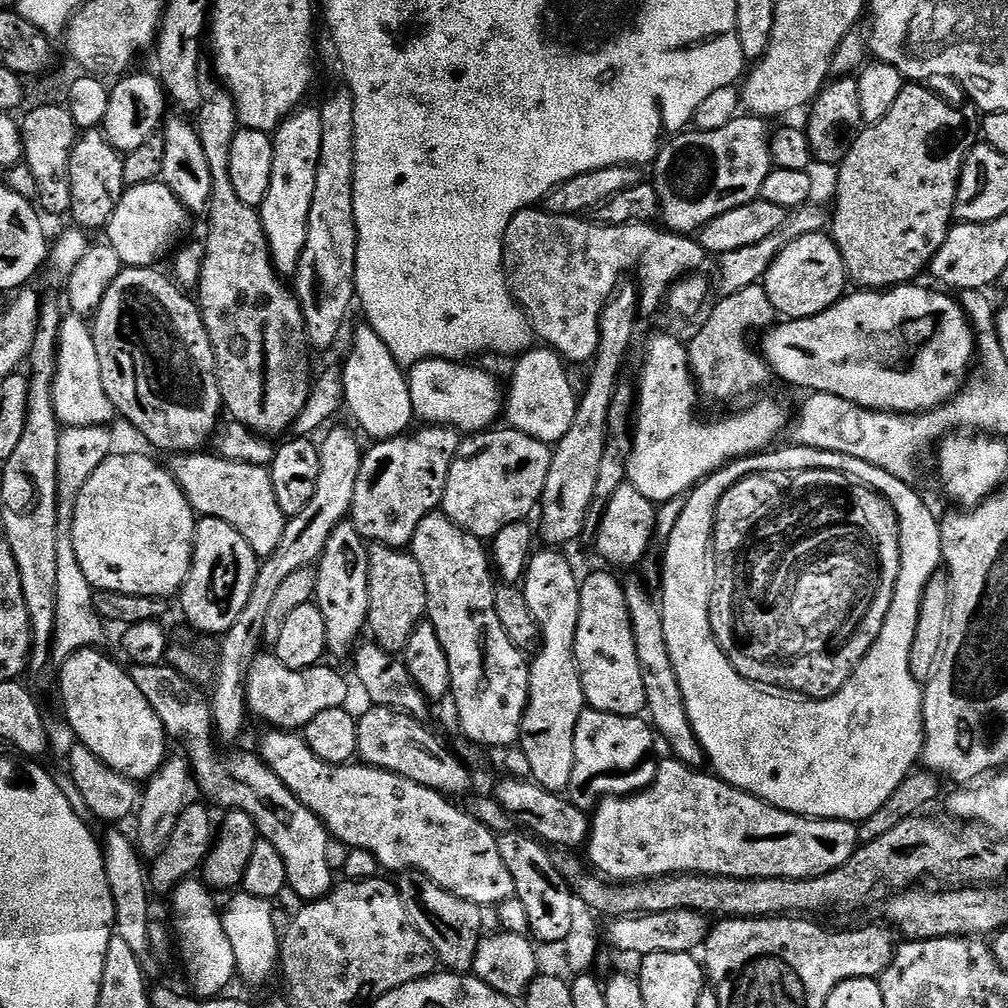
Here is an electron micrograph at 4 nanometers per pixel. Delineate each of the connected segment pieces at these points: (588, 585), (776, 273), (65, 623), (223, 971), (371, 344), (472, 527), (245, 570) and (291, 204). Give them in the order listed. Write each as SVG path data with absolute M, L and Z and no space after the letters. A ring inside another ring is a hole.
M592 572L580 580L580 613L576 631L576 665L584 698L589 708L619 716L640 716L646 709L646 690L642 686L642 670L638 666L638 650L634 650L634 630L630 626L630 610L626 606L621 581L608 572Z
M815 232L806 234L785 246L778 254L778 258L774 258L762 283L770 302L781 317L801 320L817 316L834 307L845 295L844 284L847 285L849 279L842 262L842 254L831 235Z
M65 427L58 438L58 460L57 460L57 488L59 490L59 512L57 514L57 586L55 594L55 626L53 628L53 636L51 638L50 659L55 667L60 667L70 659L76 652L83 648L104 648L108 642L104 621L97 614L96 608L93 606L93 598L95 596L92 583L86 578L86 574L82 574L82 566L78 566L78 554L74 554L74 542L72 541L72 519L74 518L74 510L76 509L76 495L82 490L82 486L86 486L86 482L90 482L90 474L94 474L94 470L98 470L98 466L102 466L102 462L106 462L108 456L113 455L112 436L107 427L93 428L70 428Z
M196 878L183 880L170 894L172 900L172 920L170 919L170 928L174 933L174 944L180 948L180 960L184 963L184 972L188 975L188 984L191 995L202 999L210 1000L220 998L225 995L224 992L232 984L232 979L237 979L236 963L234 962L234 949L230 947L230 938L226 938L226 930L222 926L222 912L216 908L217 897L213 895L207 884Z
M362 324L355 332L352 350L342 366L344 406L373 441L403 435L415 419L407 375L377 332Z
M496 426L491 430L477 432L469 435L467 438L461 439L460 447L456 449L456 456L452 459L452 465L450 466L450 474L446 478L446 488L444 490L444 501L442 503L442 511L445 516L448 516L450 522L454 522L464 532L468 532L470 535L475 536L477 540L481 542L491 541L493 536L498 534L498 530L504 529L505 526L511 524L518 524L529 519L528 515L537 511L540 503L540 495L544 493L544 487L546 486L546 478L550 474L550 462L552 461L553 449L549 445L538 441L536 438L532 438L529 434L519 432L509 426Z
M200 516L196 522L196 533L192 543L192 565L178 593L180 608L184 611L189 626L197 628L200 632L209 632L213 638L219 638L226 630L230 630L238 614L246 610L246 602L250 600L250 590L254 590L257 567L258 557L254 554L250 542L246 542L246 538L242 538L242 534L238 534L238 530L230 526L230 522L222 522L213 516Z
M301 106L276 127L272 136L272 169L270 190L260 203L262 230L268 239L272 264L281 277L295 277L302 246L306 246L306 226L310 218L310 202L314 202L314 178L318 178L318 154L322 152L320 109Z

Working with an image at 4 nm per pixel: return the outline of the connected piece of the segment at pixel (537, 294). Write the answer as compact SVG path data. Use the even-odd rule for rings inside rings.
M536 206L523 208L510 222L504 235L504 277L508 279L509 292L528 317L535 339L557 352L565 361L587 365L598 350L602 310L622 282L623 276L620 275L631 268L636 268L639 311L652 316L662 308L668 289L681 276L703 269L700 267L706 253L699 239L657 228L652 224L601 224L592 218L555 216Z

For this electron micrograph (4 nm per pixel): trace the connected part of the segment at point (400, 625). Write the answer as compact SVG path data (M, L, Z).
M372 544L367 549L369 586L367 590L367 629L372 632L373 643L392 655L401 653L410 634L425 619L428 609L426 582L422 578L422 566L411 551L388 548L384 544Z

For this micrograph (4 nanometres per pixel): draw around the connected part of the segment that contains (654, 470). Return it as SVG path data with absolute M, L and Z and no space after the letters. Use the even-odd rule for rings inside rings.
M676 336L654 337L644 352L640 389L637 387L634 392L634 431L627 483L655 506L687 497L700 481L733 460L767 453L767 448L785 435L790 424L787 410L772 400L760 400L737 416L695 420L692 411L696 408L696 396L698 389L688 367L685 341Z

